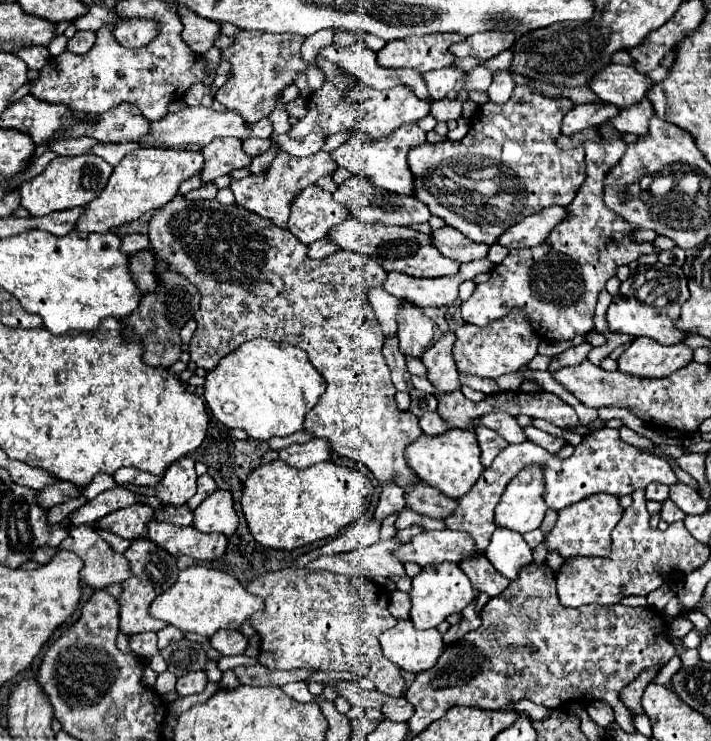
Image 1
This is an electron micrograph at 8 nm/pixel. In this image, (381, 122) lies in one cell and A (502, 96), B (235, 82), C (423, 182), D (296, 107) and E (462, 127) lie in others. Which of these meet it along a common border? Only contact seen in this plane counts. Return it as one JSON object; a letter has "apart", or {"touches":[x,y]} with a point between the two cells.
{"A":"apart","B":{"touches":[337,88]},"C":"apart","D":{"touches":[307,110]},"E":"apart"}

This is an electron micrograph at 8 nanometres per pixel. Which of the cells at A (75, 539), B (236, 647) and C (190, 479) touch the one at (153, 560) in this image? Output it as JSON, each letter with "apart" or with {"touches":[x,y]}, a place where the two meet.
{"A":{"touches":[128,568]},"B":"apart","C":"apart"}

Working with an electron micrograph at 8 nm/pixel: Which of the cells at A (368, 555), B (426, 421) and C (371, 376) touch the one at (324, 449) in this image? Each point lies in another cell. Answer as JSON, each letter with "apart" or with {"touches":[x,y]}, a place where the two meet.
{"A":"apart","B":"apart","C":{"touches":[326,440]}}

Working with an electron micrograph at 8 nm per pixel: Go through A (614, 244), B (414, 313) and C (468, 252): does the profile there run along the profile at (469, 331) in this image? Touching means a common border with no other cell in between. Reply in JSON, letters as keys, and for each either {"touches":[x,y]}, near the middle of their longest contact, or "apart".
{"A":{"touches":[506,317]},"B":"apart","C":"apart"}

